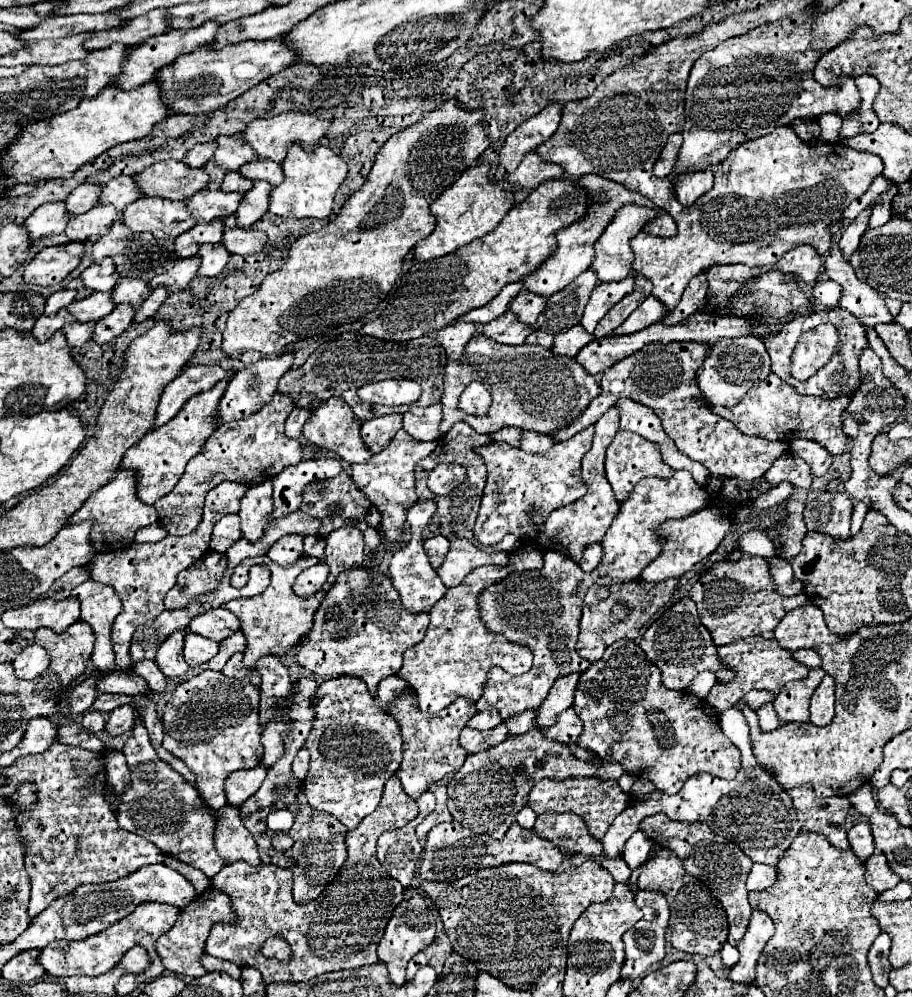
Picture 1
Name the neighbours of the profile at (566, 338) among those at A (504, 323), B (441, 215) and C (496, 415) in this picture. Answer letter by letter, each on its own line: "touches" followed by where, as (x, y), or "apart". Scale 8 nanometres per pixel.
A: apart
B: apart
C: touches (560, 354)

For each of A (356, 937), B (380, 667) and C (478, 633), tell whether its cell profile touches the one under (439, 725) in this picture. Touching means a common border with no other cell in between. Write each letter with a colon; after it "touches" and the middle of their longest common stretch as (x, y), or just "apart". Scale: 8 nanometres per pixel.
A: touches (402, 787)
B: apart
C: touches (446, 706)

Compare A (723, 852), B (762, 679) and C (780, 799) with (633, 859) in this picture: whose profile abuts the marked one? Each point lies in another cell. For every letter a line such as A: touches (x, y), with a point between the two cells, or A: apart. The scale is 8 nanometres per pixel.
A: touches (646, 836)
B: apart
C: touches (628, 839)

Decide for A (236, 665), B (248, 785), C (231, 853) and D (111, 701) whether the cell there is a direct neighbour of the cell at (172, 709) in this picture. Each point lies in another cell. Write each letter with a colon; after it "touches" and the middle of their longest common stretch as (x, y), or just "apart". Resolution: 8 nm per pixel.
A: touches (239, 679)
B: touches (230, 774)
C: touches (219, 807)
D: apart

